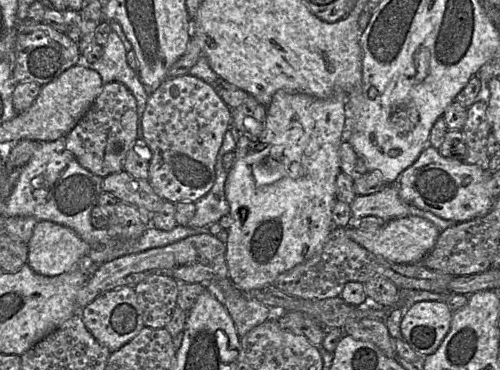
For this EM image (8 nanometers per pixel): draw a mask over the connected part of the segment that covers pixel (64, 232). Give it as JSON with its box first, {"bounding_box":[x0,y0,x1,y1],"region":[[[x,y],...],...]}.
{"bounding_box":[27,220,89,277],"region":[[[42,220],[28,243],[27,264],[37,274],[52,277],[78,267],[88,252],[89,245],[72,229]]]}

